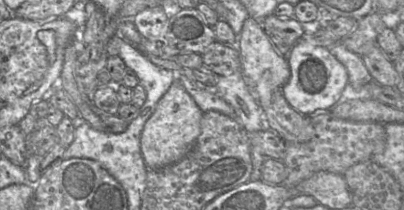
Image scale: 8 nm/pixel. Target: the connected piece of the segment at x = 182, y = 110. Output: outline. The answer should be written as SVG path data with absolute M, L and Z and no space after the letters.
M178 79L160 99L141 135L141 153L149 170L161 169L184 158L194 147L201 132L203 112Z

